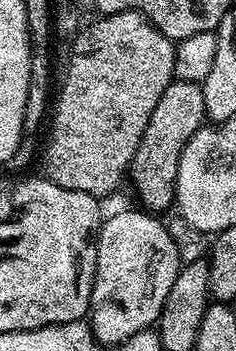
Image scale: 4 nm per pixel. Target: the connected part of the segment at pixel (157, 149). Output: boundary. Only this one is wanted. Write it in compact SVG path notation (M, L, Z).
M175 79L168 87L164 87L164 95L156 103L156 111L152 111L152 119L148 119L148 127L140 139L140 147L136 147L136 155L130 163L128 181L134 184L141 204L150 211L162 211L175 204L174 184L176 171L180 163L180 155L192 139L197 129L202 128L207 120L204 107L204 91L196 81Z

